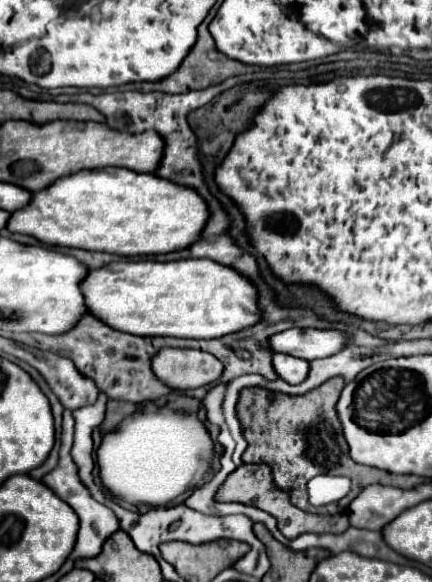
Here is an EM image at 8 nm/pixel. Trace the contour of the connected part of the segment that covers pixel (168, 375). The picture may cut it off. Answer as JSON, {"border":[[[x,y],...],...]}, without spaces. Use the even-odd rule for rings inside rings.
{"border":[[[161,349],[151,357],[151,369],[171,389],[197,389],[221,377],[223,365],[217,357],[197,349]]]}

